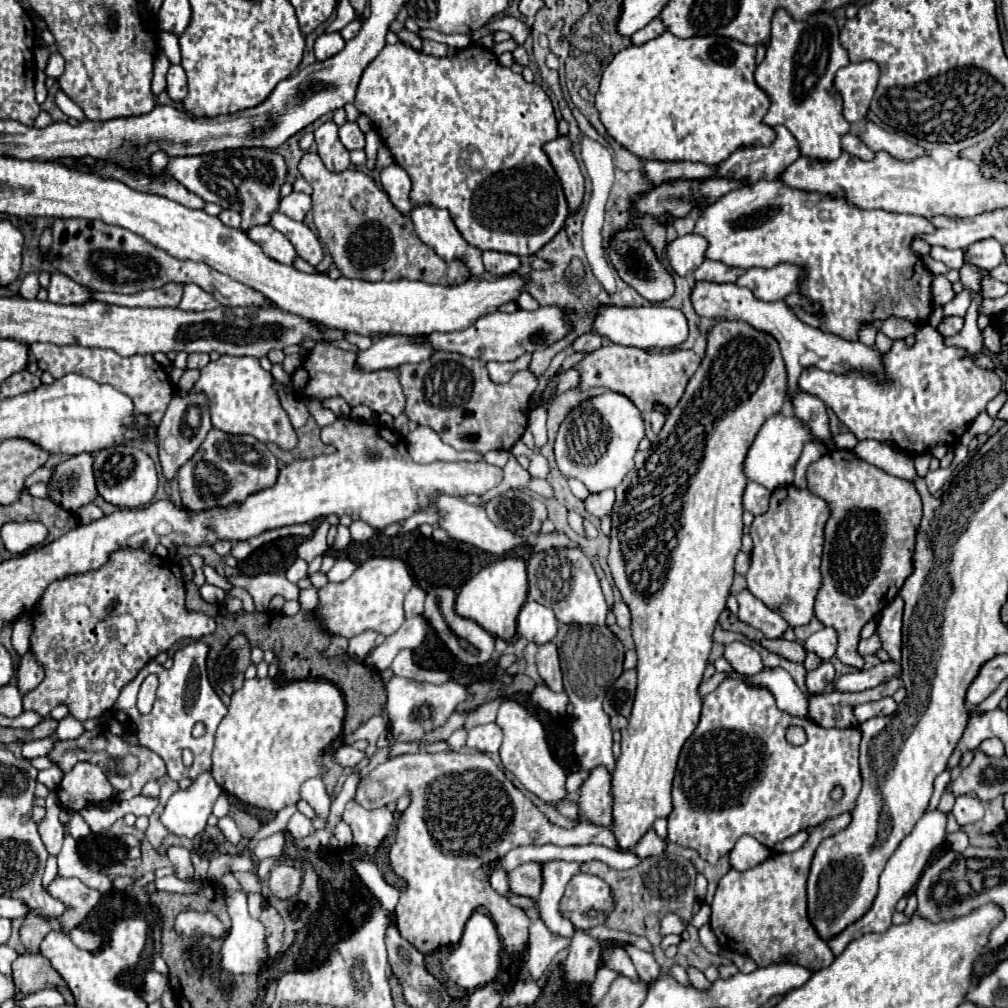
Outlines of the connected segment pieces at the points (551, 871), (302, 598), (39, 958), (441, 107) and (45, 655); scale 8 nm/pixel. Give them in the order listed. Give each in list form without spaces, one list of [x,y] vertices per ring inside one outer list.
[[[551,861],[543,865],[543,889],[539,895],[539,915],[545,927],[557,937],[571,937],[573,923],[561,915],[559,903],[565,893],[567,883],[579,871],[581,863],[565,863],[565,861]]]
[[[309,587],[309,589],[301,589],[299,591],[299,605],[301,605],[301,609],[305,609],[305,611],[311,611],[311,609],[315,609],[317,607],[317,589],[315,587]]]
[[[23,953],[13,961],[13,983],[21,993],[35,993],[41,989],[57,989],[69,1005],[73,1005],[73,995],[65,985],[63,977],[53,971],[51,963],[41,953]]]
[[[401,41],[395,45],[385,45],[385,49],[381,49],[381,53],[365,67],[361,81],[357,85],[357,95],[355,95],[353,105],[357,107],[359,113],[367,115],[373,121],[375,131],[379,133],[385,147],[393,153],[395,163],[399,167],[403,167],[407,171],[407,175],[411,177],[411,183],[413,183],[411,195],[409,195],[411,203],[447,209],[451,213],[451,219],[457,225],[459,233],[465,237],[465,241],[479,247],[481,251],[491,249],[491,251],[501,251],[501,253],[513,253],[519,257],[535,255],[543,245],[547,245],[559,233],[565,219],[569,217],[569,207],[567,207],[561,183],[547,159],[547,153],[543,151],[543,145],[557,137],[557,119],[553,113],[551,99],[537,83],[527,83],[521,75],[513,73],[509,67],[503,67],[491,49],[471,43],[469,47],[455,51],[453,57],[433,57],[433,55],[425,55],[423,51],[417,51],[411,45],[405,45]]]
[[[117,549],[101,569],[65,577],[47,585],[37,605],[31,609],[31,625],[31,653],[45,669],[45,679],[23,697],[23,711],[35,711],[41,717],[47,717],[53,707],[67,705],[69,715],[77,721],[95,719],[109,711],[121,689],[133,681],[145,663],[149,663],[157,653],[167,651],[179,639],[201,639],[215,631],[211,617],[187,611],[181,567],[169,559],[139,549]]]

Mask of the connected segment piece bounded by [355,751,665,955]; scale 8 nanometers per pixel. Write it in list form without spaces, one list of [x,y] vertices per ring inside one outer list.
[[[443,751],[433,755],[399,755],[377,765],[359,781],[355,801],[391,803],[405,793],[413,795],[417,817],[401,817],[401,833],[397,833],[397,841],[389,849],[389,863],[395,875],[407,883],[395,909],[395,925],[399,933],[409,941],[413,939],[411,943],[425,955],[437,947],[457,945],[467,919],[477,907],[489,911],[507,953],[519,953],[523,949],[529,939],[529,917],[489,885],[493,873],[489,863],[505,857],[515,847],[595,843],[615,851],[629,851],[641,859],[661,855],[665,849],[665,841],[661,841],[653,829],[649,829],[637,845],[621,849],[609,827],[579,823],[573,829],[561,829],[553,825],[485,753]]]

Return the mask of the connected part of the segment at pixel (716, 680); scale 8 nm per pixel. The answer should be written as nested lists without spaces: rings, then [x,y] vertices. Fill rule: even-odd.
[[[715,673],[709,681],[703,681],[703,683],[701,683],[701,695],[707,695],[707,693],[715,691],[717,685],[719,685],[721,681],[725,681],[727,677],[731,677],[731,675],[729,675],[729,673]]]

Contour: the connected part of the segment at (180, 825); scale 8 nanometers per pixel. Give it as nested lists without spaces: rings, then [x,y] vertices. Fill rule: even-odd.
[[[201,773],[201,777],[193,779],[189,789],[179,789],[171,795],[161,821],[175,835],[195,837],[205,829],[219,795],[221,787],[215,783],[211,773]]]

